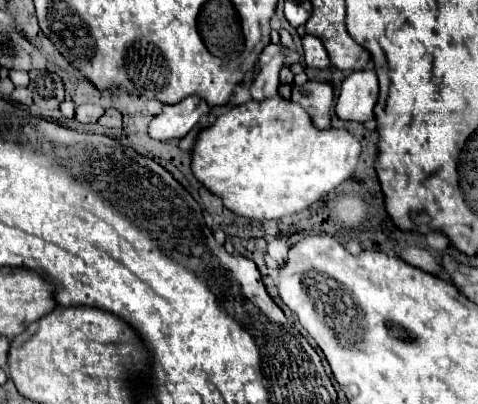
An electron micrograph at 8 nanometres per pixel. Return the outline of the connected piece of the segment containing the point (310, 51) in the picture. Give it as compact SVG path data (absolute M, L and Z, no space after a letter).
M304 35L302 37L302 47L304 47L304 59L308 67L314 69L326 69L330 65L330 57L322 45L322 41L314 35Z

